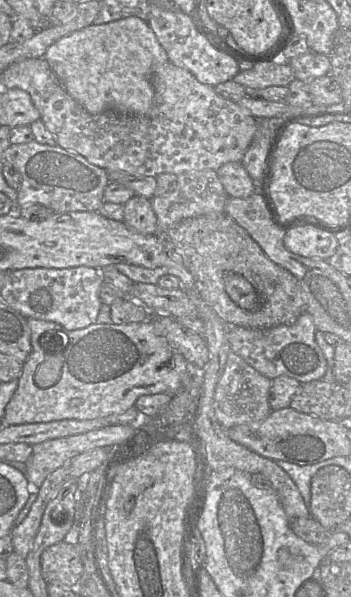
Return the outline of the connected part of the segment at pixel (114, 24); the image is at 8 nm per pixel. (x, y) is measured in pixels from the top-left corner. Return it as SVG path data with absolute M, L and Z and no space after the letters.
M127 17L104 24L91 24L52 43L43 56L66 92L91 114L113 111L123 114L145 114L153 106L154 89L150 76L153 69L168 62L164 48L146 21Z

